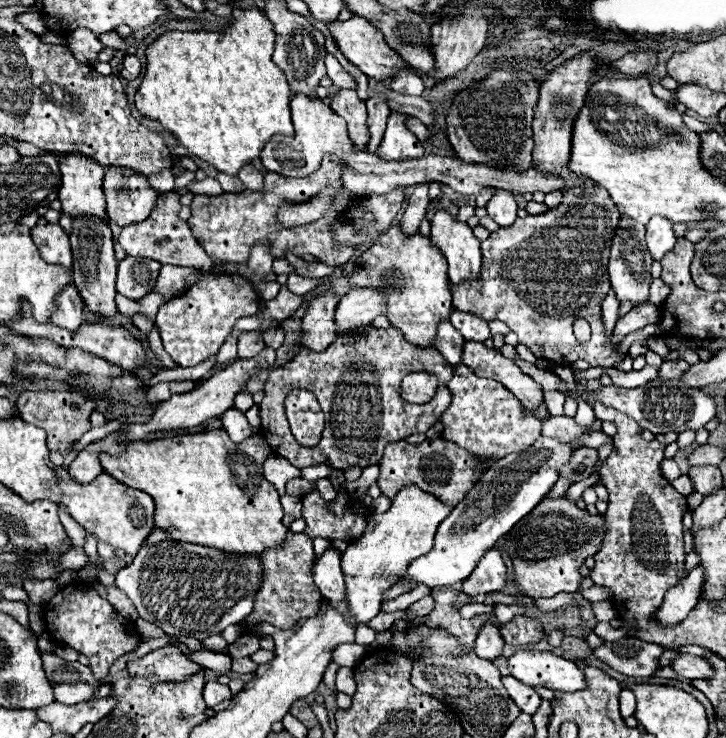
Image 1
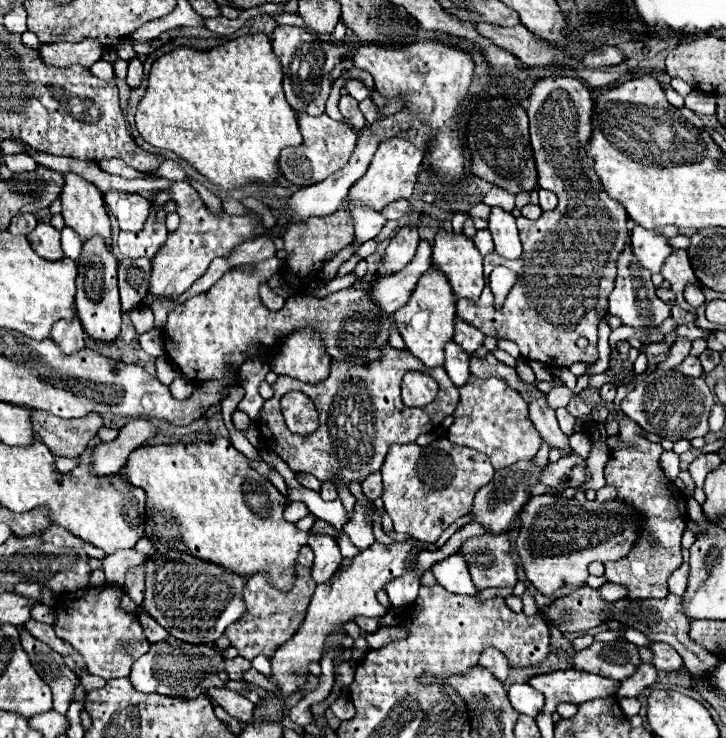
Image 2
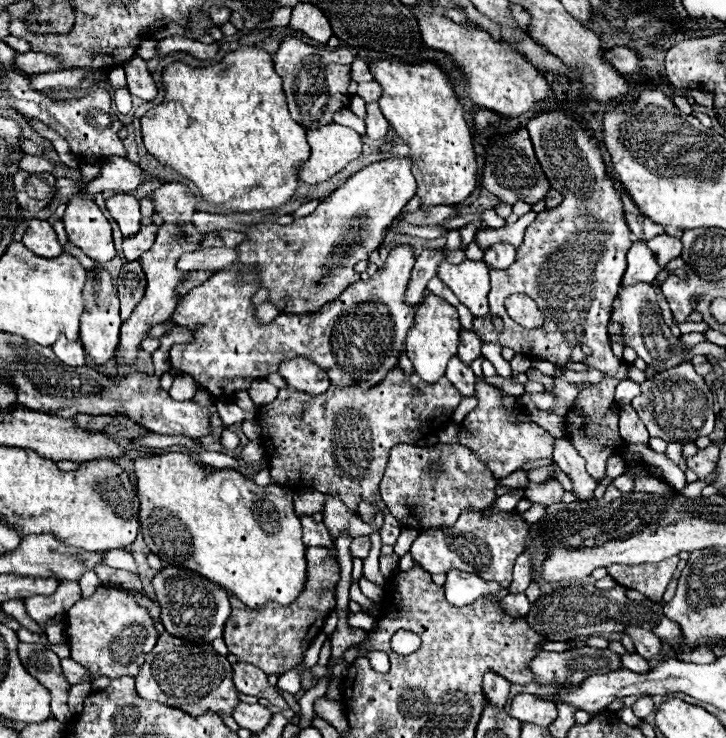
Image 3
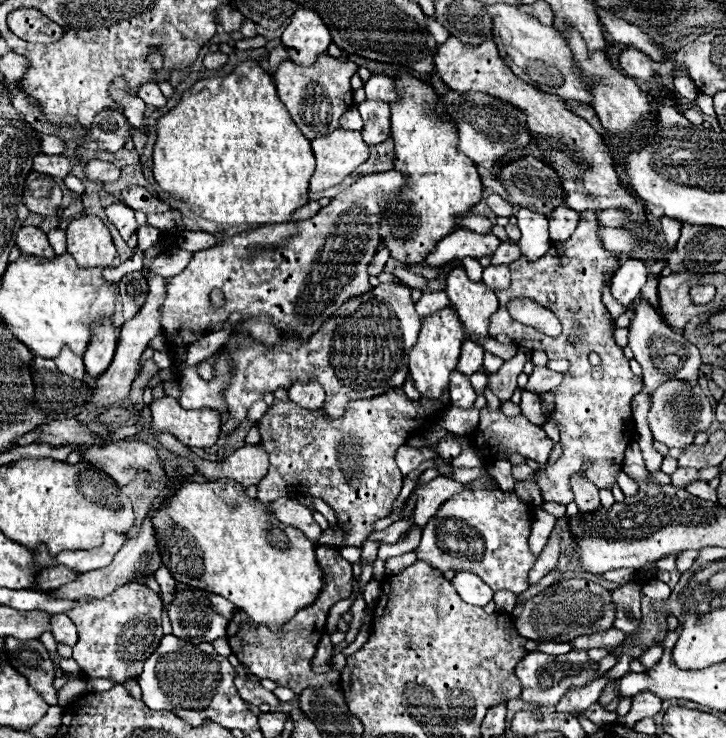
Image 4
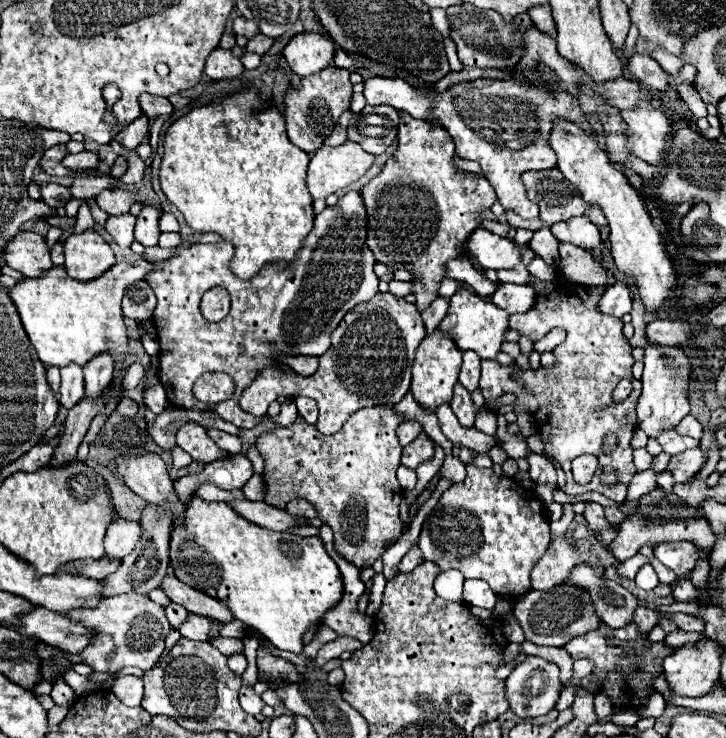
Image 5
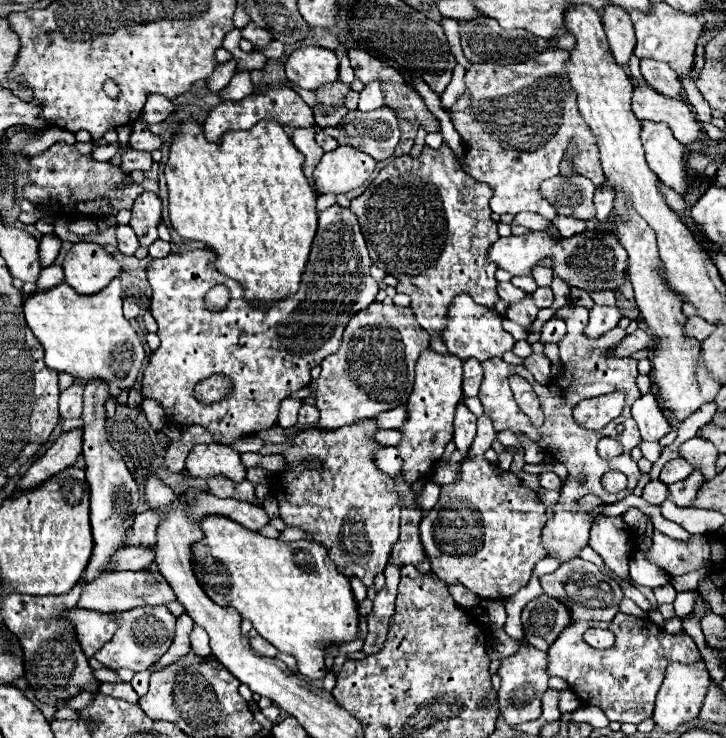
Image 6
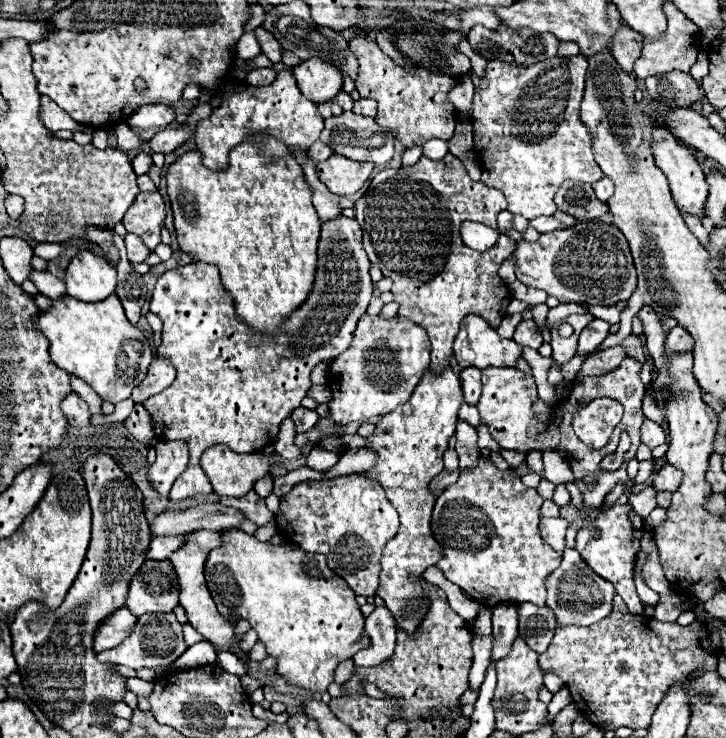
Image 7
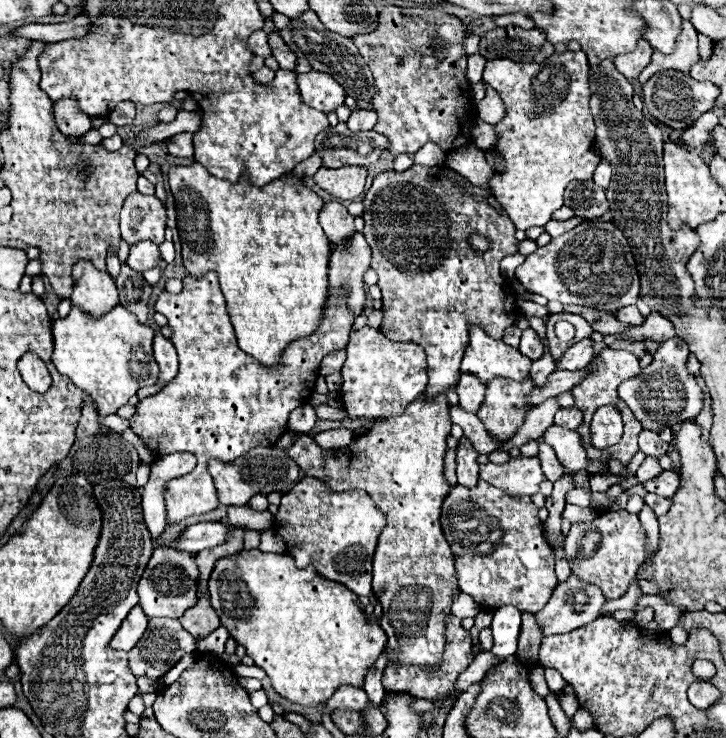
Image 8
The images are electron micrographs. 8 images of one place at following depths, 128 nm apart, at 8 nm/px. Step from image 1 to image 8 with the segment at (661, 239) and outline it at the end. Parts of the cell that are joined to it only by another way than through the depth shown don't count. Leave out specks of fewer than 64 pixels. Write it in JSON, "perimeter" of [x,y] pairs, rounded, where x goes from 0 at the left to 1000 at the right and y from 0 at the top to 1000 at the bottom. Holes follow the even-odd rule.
{"perimeter":[[[807,458],[791,469],[785,469],[771,488],[766,488],[766,501],[802,501],[810,496],[810,491],[818,485],[818,477],[815,477],[815,461]]]}

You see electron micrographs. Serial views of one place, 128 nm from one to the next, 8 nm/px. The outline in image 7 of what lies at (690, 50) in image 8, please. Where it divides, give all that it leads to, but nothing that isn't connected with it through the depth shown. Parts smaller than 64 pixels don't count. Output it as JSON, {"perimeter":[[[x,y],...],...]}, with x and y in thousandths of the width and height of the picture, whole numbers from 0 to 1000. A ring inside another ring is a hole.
{"perimeter":[[[917,3],[915,5],[915,16],[920,22],[920,41],[915,43],[915,51],[912,54],[887,51],[884,76],[873,87],[873,100],[882,108],[890,108],[893,103],[912,100],[912,98],[926,98],[926,95],[934,95],[934,98],[945,98],[948,100],[950,92],[953,92],[953,87],[959,84],[961,65],[964,65],[964,41],[926,3]]]}

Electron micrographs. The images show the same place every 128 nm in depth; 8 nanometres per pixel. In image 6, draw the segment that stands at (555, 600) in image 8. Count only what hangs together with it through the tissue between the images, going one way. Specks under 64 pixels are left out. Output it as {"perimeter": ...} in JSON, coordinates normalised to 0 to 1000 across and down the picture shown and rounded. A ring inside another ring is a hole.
{"perimeter":[[[788,756],[777,762],[766,775],[744,780],[744,791],[747,791],[749,805],[755,805],[758,810],[766,810],[785,827],[785,835],[791,843],[796,840],[840,843],[851,829],[854,813],[860,810],[854,791],[846,783],[832,780],[821,764],[807,762],[802,756]]]}

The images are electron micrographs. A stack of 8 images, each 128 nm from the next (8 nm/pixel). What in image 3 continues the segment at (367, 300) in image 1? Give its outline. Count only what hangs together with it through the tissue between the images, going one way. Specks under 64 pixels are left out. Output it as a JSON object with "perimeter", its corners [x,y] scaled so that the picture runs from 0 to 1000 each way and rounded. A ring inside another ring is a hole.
{"perimeter":[[[614,336],[609,339],[584,339],[566,366],[565,385],[559,393],[559,409],[562,412],[576,412],[584,404],[584,393],[587,393],[587,382],[592,377],[601,374],[601,366],[606,360],[606,355],[614,352]]]}

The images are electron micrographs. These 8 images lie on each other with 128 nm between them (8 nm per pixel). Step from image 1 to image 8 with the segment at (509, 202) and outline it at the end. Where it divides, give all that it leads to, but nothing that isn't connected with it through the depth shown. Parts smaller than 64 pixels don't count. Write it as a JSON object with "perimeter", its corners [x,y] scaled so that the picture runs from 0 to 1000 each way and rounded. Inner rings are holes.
{"perimeter":[[[727,444],[727,447],[719,450],[719,461],[716,461],[716,469],[713,472],[730,488],[741,488],[747,482],[747,463],[744,463],[741,453],[733,444]]]}

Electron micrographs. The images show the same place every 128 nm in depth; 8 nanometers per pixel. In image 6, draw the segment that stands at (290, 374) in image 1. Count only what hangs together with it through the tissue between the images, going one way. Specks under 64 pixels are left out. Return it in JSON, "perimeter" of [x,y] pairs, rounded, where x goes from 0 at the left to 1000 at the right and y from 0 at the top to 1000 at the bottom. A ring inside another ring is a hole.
{"perimeter":[[[507,566],[457,585],[419,583],[408,588],[391,618],[399,626],[399,637],[377,642],[372,659],[394,713],[410,715],[421,724],[421,732],[444,737],[463,770],[479,783],[496,783],[504,797],[515,791],[518,778],[529,775],[551,718],[551,686],[543,650],[515,629],[515,612],[526,607],[510,599],[515,585],[518,569]],[[421,621],[449,626],[446,637],[433,640],[416,634],[413,623]]]}

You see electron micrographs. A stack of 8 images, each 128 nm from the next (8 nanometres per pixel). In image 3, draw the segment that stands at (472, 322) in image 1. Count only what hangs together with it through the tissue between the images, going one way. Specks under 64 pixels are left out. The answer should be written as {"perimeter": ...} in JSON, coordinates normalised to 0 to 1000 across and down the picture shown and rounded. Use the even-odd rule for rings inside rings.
{"perimeter":[[[636,447],[634,450],[634,469],[631,469],[631,485],[639,491],[639,493],[650,493],[656,485],[664,482],[661,477],[664,472],[664,461],[647,450],[647,447]]]}

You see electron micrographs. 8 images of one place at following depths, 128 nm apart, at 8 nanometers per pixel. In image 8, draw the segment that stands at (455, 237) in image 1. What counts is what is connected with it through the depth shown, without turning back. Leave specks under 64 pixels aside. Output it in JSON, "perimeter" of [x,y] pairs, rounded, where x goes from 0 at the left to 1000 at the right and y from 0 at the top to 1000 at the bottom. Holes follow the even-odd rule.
{"perimeter":[[[647,444],[647,466],[636,485],[636,507],[653,507],[664,520],[680,512],[702,515],[730,515],[733,488],[719,482],[713,472],[694,466],[691,461],[678,461],[661,444]]]}

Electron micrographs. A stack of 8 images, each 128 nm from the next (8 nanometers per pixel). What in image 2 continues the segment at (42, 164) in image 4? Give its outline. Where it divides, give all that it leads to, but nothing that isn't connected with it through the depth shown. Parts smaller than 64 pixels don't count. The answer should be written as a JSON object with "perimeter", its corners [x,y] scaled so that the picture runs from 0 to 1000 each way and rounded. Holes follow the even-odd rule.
{"perimeter":[[[17,209],[17,211],[8,211],[6,214],[6,222],[17,233],[41,233],[41,230],[47,230],[52,225],[39,209]]]}

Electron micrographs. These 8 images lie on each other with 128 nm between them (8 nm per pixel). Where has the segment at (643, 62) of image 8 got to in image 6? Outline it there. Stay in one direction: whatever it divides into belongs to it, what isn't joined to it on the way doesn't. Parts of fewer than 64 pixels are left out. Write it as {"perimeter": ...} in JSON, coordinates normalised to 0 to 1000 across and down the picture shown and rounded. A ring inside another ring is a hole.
{"perimeter":[[[840,5],[837,14],[832,14],[829,19],[829,30],[832,30],[837,57],[840,57],[843,76],[848,79],[851,87],[862,89],[876,62],[876,49],[873,49],[873,38],[871,38],[871,27],[865,16]]]}

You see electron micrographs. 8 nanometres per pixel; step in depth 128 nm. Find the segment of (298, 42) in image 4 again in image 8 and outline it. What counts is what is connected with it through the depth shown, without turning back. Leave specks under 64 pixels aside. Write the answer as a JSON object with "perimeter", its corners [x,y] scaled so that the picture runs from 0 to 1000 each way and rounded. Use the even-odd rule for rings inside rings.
{"perimeter":[[[435,95],[410,100],[410,119],[416,138],[446,154],[463,152],[463,146],[471,144],[477,133],[474,122],[468,119],[468,114],[463,114],[463,108],[457,108],[457,103]]]}

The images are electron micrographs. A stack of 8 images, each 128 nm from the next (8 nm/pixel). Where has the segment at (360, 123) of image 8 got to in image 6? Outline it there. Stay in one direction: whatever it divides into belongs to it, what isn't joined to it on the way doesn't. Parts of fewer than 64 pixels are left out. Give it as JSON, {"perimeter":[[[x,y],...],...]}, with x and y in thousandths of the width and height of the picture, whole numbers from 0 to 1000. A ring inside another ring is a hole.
{"perimeter":[[[521,111],[507,114],[507,117],[496,125],[493,149],[499,149],[499,152],[510,152],[510,149],[518,149],[518,146],[526,146],[526,144],[529,144],[529,130],[526,130],[523,114],[521,114]]]}

